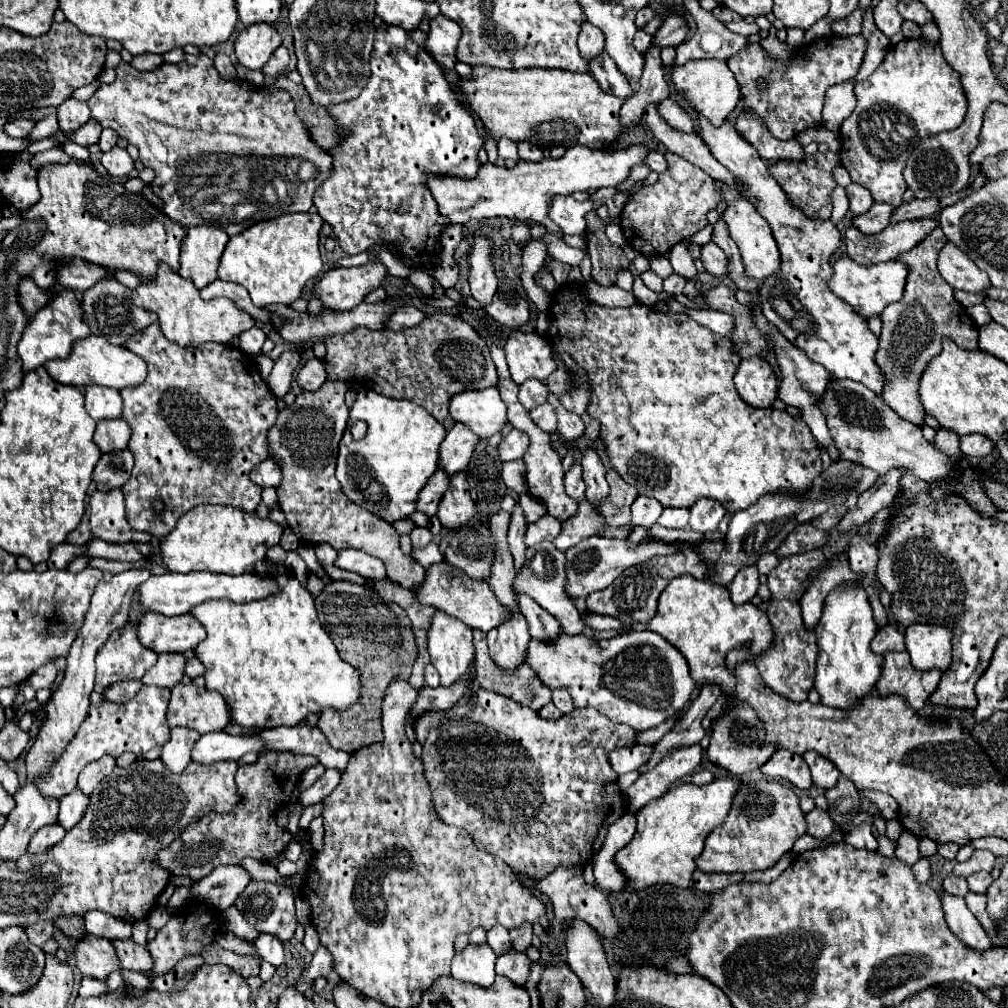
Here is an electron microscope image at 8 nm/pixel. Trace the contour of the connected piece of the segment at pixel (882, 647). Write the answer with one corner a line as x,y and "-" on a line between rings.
885,625
873,637
871,649
879,655
883,655
887,651
905,651
905,637
895,625

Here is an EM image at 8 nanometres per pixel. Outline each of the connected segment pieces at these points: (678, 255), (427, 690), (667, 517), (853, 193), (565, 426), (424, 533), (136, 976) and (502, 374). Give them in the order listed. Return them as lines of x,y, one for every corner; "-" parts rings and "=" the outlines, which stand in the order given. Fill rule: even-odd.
691,241
685,243
685,251
683,251
683,253
681,253
681,251
671,251
671,253
669,253
669,261
671,261
675,273
683,275
685,279
693,279
693,277
697,275
695,261
693,261
693,257
691,257
689,247
691,247
=
465,679
455,683
453,687
421,687
419,689
419,699
411,707
409,721
405,725
407,738
409,741
416,741
417,735
413,733
413,721
417,721
417,715
425,715
425,711
441,711
441,709
451,709
463,695
465,695
=
673,507
663,509
661,517
657,519
659,525
671,527
671,529
683,529
687,525
687,521
689,521
689,509
687,507
681,507
681,509
679,507
677,509
673,509
=
851,183
845,191
847,191
847,197
849,197
849,211
853,215
863,215
873,205
873,197
865,187
=
549,395
549,403
553,403
553,407
557,409
557,423
559,423
559,431
561,431
561,435
565,437
565,439
569,439
569,441
575,441
575,439
579,439
581,435
583,435
583,421
581,421
581,417
579,415
575,415
575,413
569,413
569,411
565,411
563,409
563,405
559,403
559,399
555,397
555,395
=
415,527
415,531
411,533
413,549
421,549
421,547
425,547
431,539
433,539
433,535
431,535
431,531
429,531
427,527
=
123,971
123,979
127,985
131,987
137,987
137,989
143,989
143,987
149,987
149,977
143,975
143,973
133,973
133,971
=
493,345
491,349
491,357
495,361
495,367
497,367
497,373
499,373
499,391
501,391
501,397
505,399
505,405
507,405
507,411
511,413
511,425
525,431
531,439
531,445
529,445
529,451
525,453
523,461
527,465
527,487
529,487
529,493
537,499
543,501
543,505
547,507
547,513
565,521
569,517
573,517
577,513
577,503
565,495
565,489
563,489
563,467
561,467
561,457
551,449
551,435
545,435
545,431
541,431
533,421
531,421
531,415
529,411
525,411
525,407
519,403
517,399
517,385
511,381
509,377
509,371
507,371
507,363
505,363
505,353
501,347

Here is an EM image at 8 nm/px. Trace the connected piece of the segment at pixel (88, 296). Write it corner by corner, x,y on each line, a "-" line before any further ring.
115,279
99,281
97,285
93,285
91,289
87,289
83,293
83,309
85,309
87,323
89,323
93,335
101,335
109,343
123,347
123,343
129,341
129,335
133,335
133,331
141,331
141,329
157,323
157,315
153,315
151,311
141,311
141,307
135,307
129,295
131,295
131,291

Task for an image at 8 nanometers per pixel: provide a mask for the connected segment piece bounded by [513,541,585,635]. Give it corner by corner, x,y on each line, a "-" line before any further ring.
551,541
549,543
537,543
535,547
529,547
527,551
527,565
521,569
521,573
515,577
513,583
515,593
527,593
531,599
535,599
547,613
551,613
567,635
577,635
583,631
583,621
579,619
579,611
575,607
575,601
565,595
565,553
559,551

